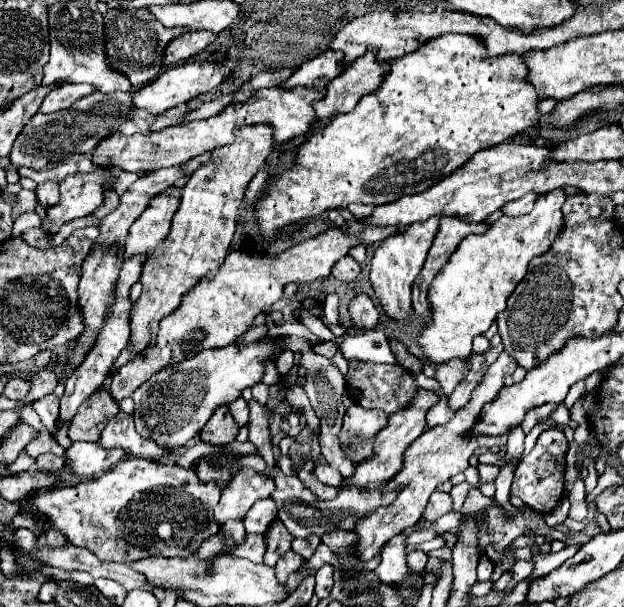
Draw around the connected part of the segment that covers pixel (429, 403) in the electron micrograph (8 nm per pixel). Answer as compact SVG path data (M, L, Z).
M418 389L414 399L408 403L408 407L404 407L402 411L396 411L390 415L388 427L384 431L380 431L380 435L376 437L376 447L374 447L374 457L366 459L364 463L356 465L354 477L346 479L344 483L364 483L364 487L376 487L376 483L384 483L384 479L392 479L402 463L404 463L404 451L424 433L426 429L426 413L440 401L440 393L432 391L432 389Z

